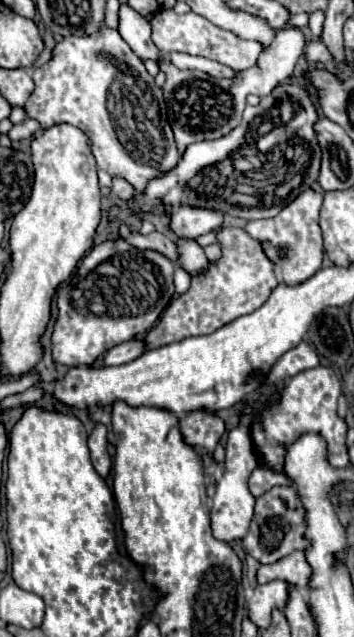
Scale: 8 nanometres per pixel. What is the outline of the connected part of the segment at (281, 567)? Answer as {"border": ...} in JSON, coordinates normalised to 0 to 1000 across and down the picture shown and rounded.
{"border":[[[828,865],[822,871],[777,881],[771,887],[737,887],[726,896],[729,917],[763,912],[808,912],[833,922],[867,922],[879,909],[879,890],[862,878],[856,865]]]}

